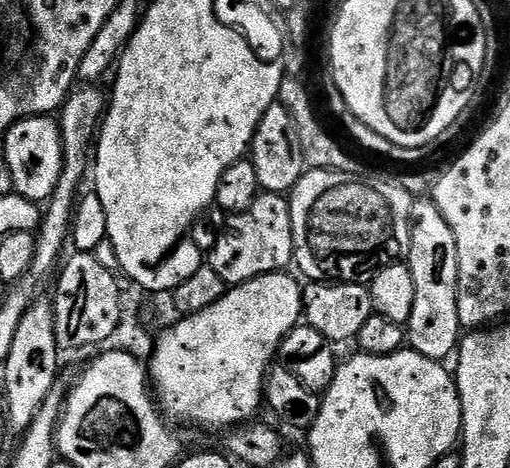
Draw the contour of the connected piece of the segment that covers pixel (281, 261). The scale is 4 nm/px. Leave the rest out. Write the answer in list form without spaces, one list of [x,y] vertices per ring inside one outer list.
[[[259,193],[258,198],[243,214],[229,219],[226,231],[214,242],[214,251],[208,254],[208,265],[220,275],[227,287],[240,286],[243,282],[265,274],[277,274],[294,262],[294,237],[289,201],[283,195]]]

